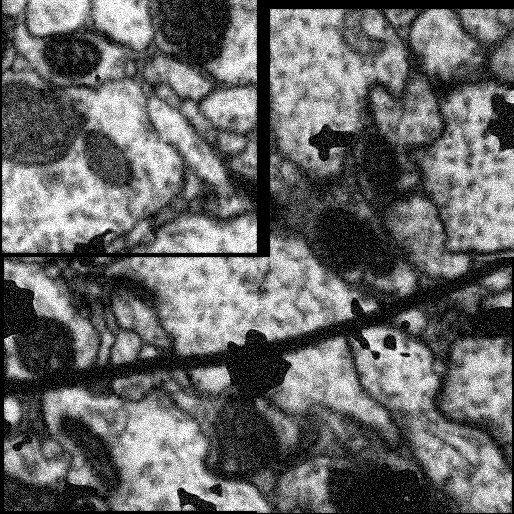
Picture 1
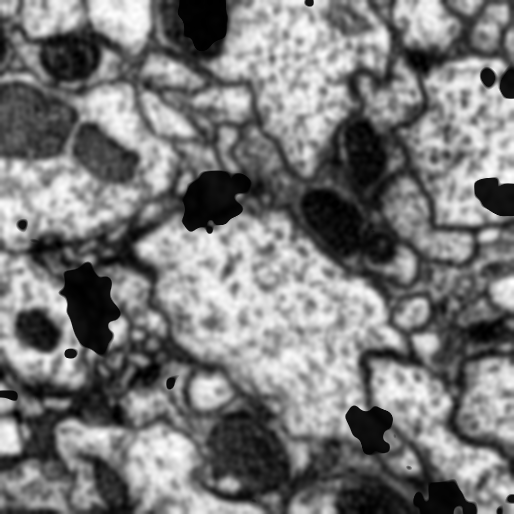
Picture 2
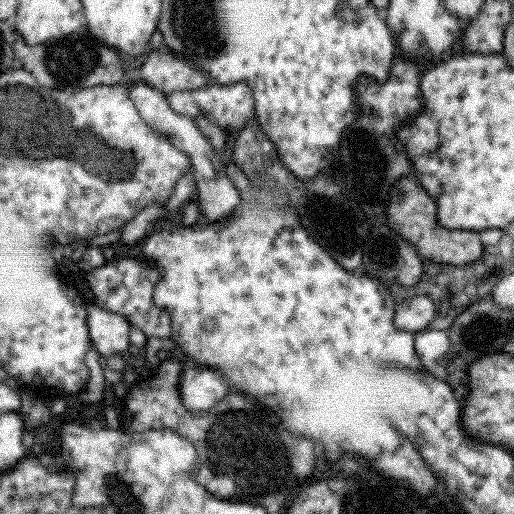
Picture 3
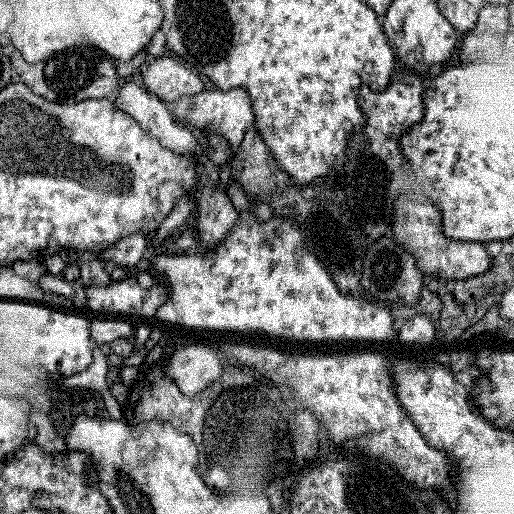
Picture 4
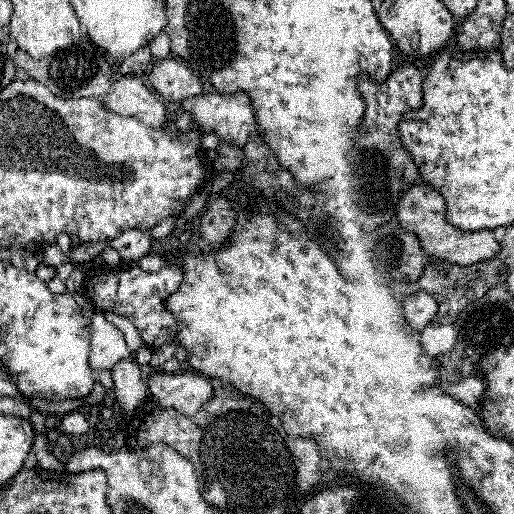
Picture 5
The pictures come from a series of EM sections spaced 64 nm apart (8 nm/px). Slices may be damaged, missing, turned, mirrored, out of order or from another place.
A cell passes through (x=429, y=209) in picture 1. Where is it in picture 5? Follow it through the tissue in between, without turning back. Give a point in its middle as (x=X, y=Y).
(x=422, y=211)

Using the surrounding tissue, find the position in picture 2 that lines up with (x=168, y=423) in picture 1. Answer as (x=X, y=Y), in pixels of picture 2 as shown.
(x=169, y=440)

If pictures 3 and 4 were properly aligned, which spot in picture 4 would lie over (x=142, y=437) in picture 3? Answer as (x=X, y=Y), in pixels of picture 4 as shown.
(x=143, y=425)

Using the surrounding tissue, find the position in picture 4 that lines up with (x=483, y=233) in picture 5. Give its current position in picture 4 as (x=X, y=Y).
(x=484, y=249)

